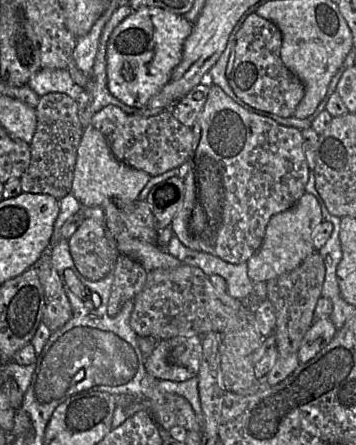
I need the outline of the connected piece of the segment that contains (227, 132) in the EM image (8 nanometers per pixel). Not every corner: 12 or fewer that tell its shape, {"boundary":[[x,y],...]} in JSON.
{"boundary":[[219,86],[169,227],[232,264],[306,193],[301,131]]}

